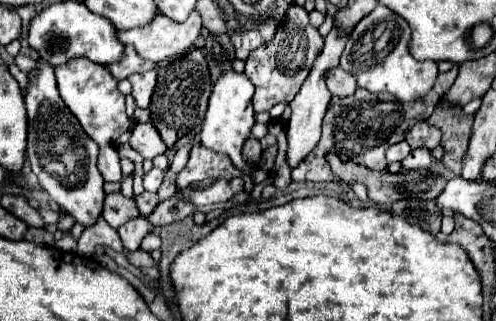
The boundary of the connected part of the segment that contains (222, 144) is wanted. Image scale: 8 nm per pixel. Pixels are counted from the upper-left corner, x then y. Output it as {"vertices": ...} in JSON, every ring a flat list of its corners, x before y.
{"vertices":[[233,70,223,72,213,84,207,116,201,128,201,144,213,152,227,152,237,168,248,172,255,183,261,183,268,178,269,173,260,168,251,167,242,158,243,144,251,132,251,126,255,124,251,98,253,98,253,84,245,74,237,74]]}

